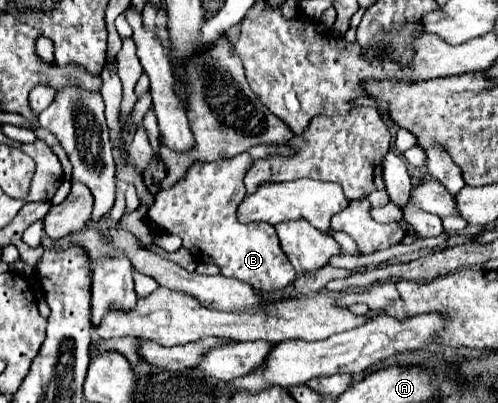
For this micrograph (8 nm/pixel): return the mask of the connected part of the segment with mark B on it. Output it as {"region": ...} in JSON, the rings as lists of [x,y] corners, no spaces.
{"region":[[[241,153],[233,159],[221,159],[217,163],[195,163],[187,171],[185,179],[181,179],[181,183],[175,183],[169,189],[161,189],[155,195],[155,203],[147,211],[147,219],[157,231],[179,235],[183,239],[183,247],[189,249],[195,259],[199,259],[201,263],[217,265],[221,269],[221,275],[247,281],[253,289],[271,293],[271,291],[279,291],[279,289],[287,287],[289,283],[293,283],[295,269],[289,263],[287,255],[283,253],[273,225],[239,223],[235,217],[237,205],[243,199],[243,177],[251,163],[253,163],[253,157],[247,153]]]}

